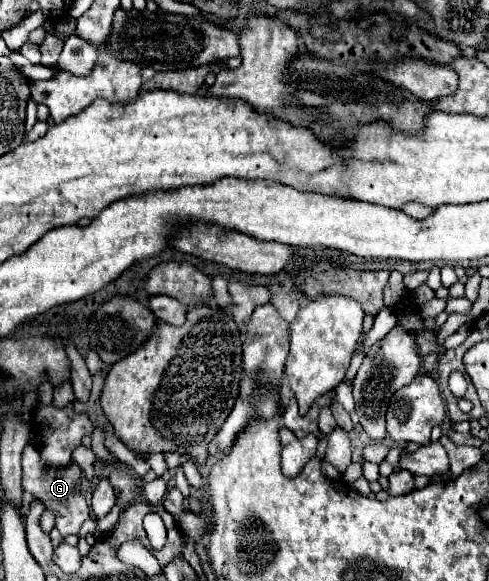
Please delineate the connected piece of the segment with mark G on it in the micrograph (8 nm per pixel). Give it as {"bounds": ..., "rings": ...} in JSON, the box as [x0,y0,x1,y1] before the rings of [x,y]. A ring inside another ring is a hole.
{"bounds":[23,444,89,536],"rings":[[[27,444],[23,450],[23,488],[37,496],[47,510],[55,512],[55,528],[61,532],[61,536],[77,534],[81,524],[89,518],[87,500],[81,494],[81,468],[77,462],[71,462],[67,468],[49,468],[43,464],[39,448]]]}

